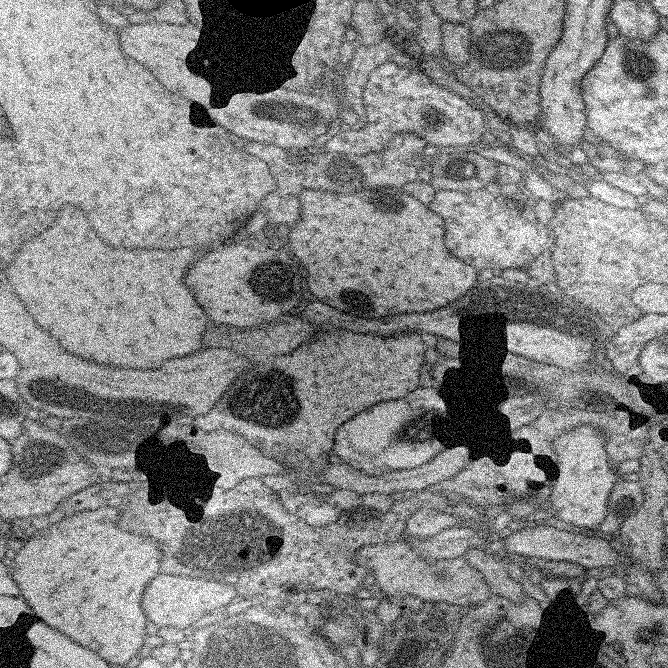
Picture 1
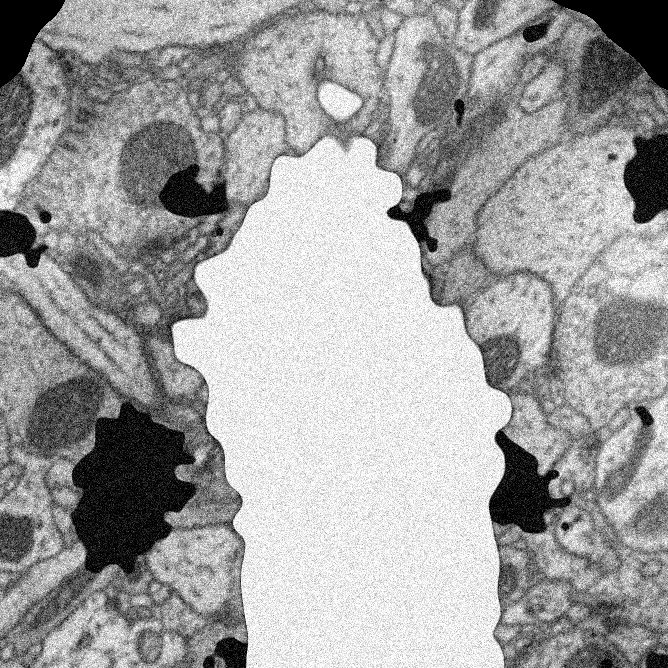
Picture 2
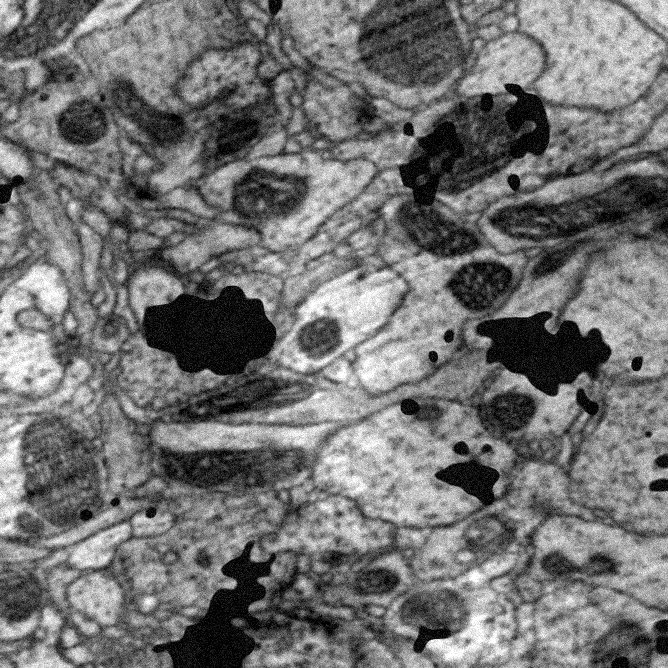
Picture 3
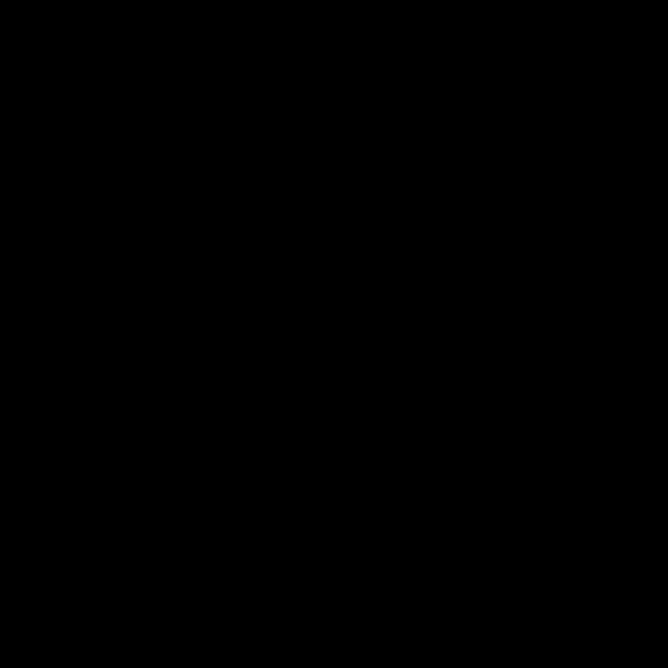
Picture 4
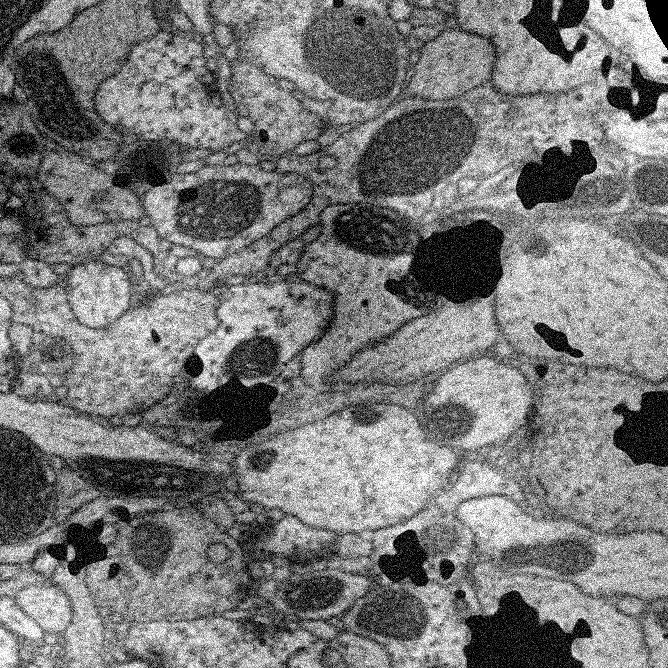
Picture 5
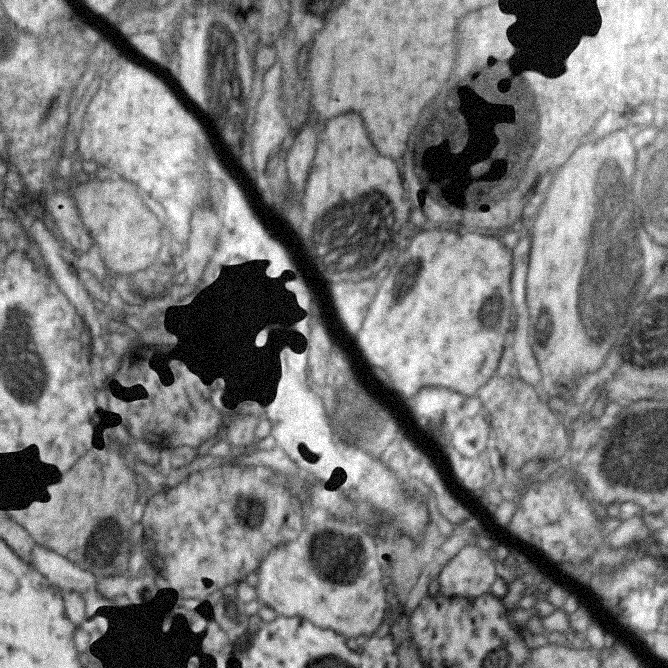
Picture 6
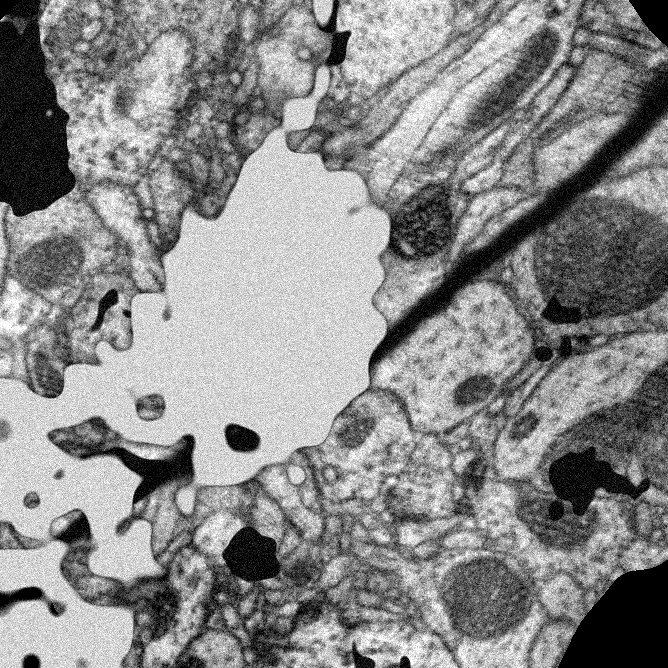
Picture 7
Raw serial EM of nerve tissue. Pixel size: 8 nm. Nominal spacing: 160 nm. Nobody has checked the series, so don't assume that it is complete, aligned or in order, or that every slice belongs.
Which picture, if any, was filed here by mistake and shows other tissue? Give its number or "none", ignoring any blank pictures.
none

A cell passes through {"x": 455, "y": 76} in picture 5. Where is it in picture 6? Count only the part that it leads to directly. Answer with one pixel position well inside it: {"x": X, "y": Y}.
{"x": 127, "y": 233}

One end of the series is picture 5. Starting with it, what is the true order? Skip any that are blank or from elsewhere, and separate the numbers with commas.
5, 3, 1, 2, 7, 6

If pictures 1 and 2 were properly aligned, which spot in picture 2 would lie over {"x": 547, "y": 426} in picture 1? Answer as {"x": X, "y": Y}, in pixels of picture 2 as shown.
{"x": 235, "y": 544}

